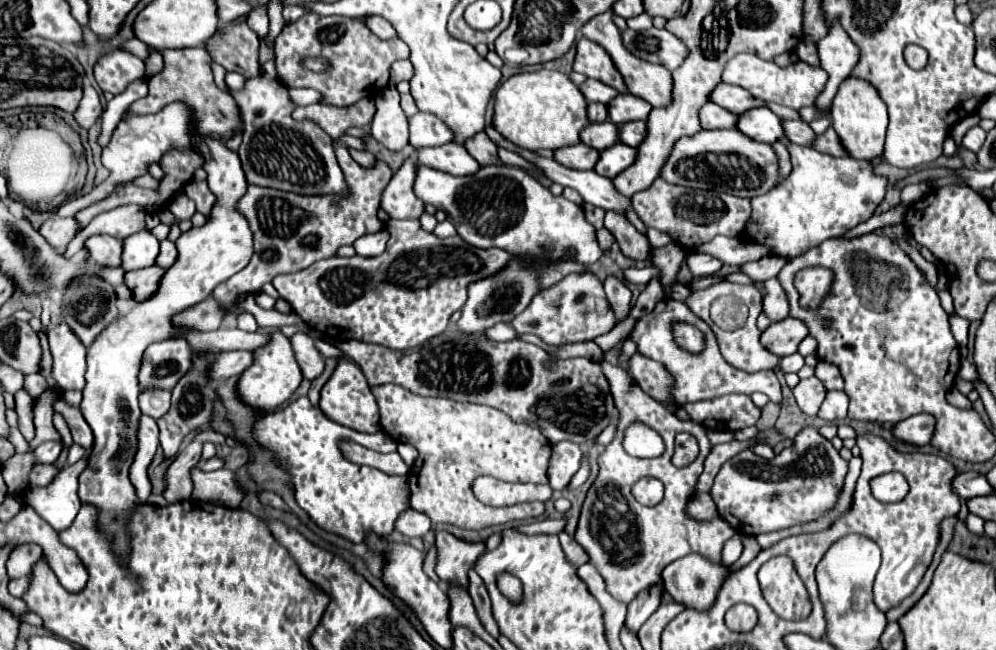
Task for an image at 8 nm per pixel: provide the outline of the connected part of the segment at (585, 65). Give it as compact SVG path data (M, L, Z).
M582 38L576 46L574 72L580 72L594 80L602 80L602 84L610 84L610 88L618 88L618 94L628 92L620 72L614 68L606 50L602 50L598 44L586 38Z

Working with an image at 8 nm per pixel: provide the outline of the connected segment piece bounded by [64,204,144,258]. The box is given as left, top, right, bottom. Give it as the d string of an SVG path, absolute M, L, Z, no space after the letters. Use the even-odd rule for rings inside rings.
M126 204L126 206L118 206L114 210L98 214L68 244L64 256L71 258L78 251L82 250L86 238L90 238L92 234L110 234L110 236L122 240L122 238L142 230L144 228L144 216L136 216L136 214L144 214L144 208L136 208L136 204Z

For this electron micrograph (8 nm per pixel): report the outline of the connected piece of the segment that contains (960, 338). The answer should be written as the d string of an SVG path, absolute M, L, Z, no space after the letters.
M952 316L950 318L950 326L952 326L952 334L956 338L956 342L960 346L966 346L968 344L968 326L970 322L966 318L960 318L960 316Z

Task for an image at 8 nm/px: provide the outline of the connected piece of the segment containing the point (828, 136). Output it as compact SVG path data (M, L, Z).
M832 126L828 128L828 132L824 132L824 134L820 134L820 136L814 138L814 144L810 144L810 148L818 150L818 152L826 152L830 156L846 156L846 152L840 146L838 136L836 136L836 132L834 132Z

